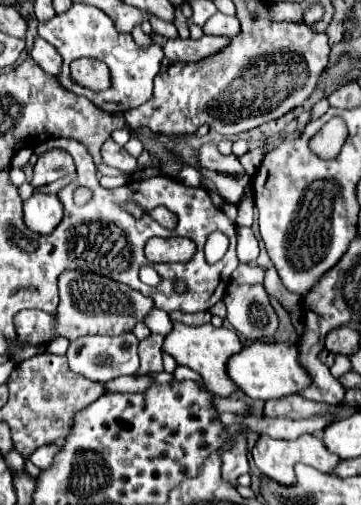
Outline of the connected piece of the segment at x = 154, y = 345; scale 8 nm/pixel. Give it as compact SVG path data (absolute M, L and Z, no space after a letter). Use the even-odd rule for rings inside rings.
M149 335L147 339L143 339L139 343L139 357L141 357L141 369L139 369L139 373L163 371L161 345L163 345L163 337L161 335Z

